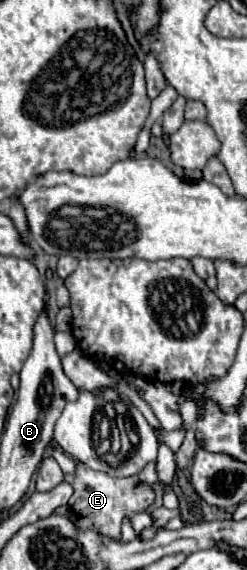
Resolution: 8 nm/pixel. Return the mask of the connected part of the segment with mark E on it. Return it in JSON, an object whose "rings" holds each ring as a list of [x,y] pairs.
{"rings":[[[78,462],[74,474],[66,474],[64,480],[72,484],[74,494],[70,496],[68,504],[62,508],[56,508],[56,514],[62,514],[70,518],[78,528],[94,528],[96,532],[110,536],[114,540],[120,540],[120,526],[124,518],[132,518],[138,512],[144,512],[156,498],[154,494],[154,484],[158,484],[158,472],[156,472],[156,462],[146,464],[142,472],[128,476],[128,478],[112,478],[106,472],[96,472],[88,468],[86,464]]]}

